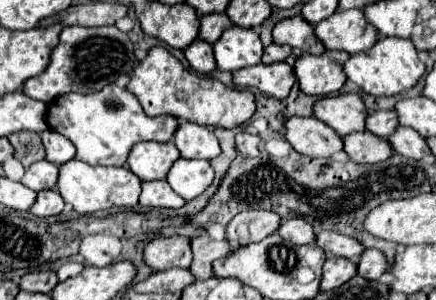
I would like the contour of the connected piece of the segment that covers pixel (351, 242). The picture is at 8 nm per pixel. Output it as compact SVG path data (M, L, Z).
M319 231L315 235L315 245L321 247L325 253L353 259L353 261L357 261L359 255L363 253L363 245L359 241L341 233L333 233L333 231Z

